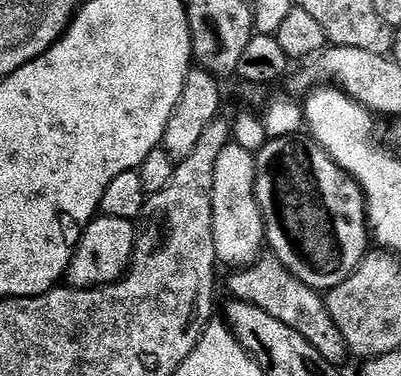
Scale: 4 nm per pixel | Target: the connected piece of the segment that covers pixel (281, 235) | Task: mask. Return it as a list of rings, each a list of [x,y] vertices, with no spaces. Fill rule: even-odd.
[[[298,134],[287,137],[275,137],[268,140],[261,147],[261,151],[256,153],[257,162],[257,205],[261,207],[261,217],[265,220],[265,239],[268,247],[271,249],[272,255],[283,262],[283,266],[291,274],[295,274],[295,278],[299,278],[308,288],[321,290],[321,282],[325,278],[333,278],[339,272],[345,272],[343,278],[339,278],[339,282],[335,282],[335,290],[340,289],[352,277],[352,270],[345,270],[345,248],[337,230],[337,218],[335,212],[331,210],[329,202],[339,202],[341,198],[349,198],[343,196],[343,190],[347,194],[355,194],[358,196],[361,190],[360,184],[349,175],[347,178],[337,178],[333,180],[331,174],[327,174],[327,178],[319,180],[317,174],[317,156],[316,152],[321,147],[317,145],[317,141],[305,134]]]

